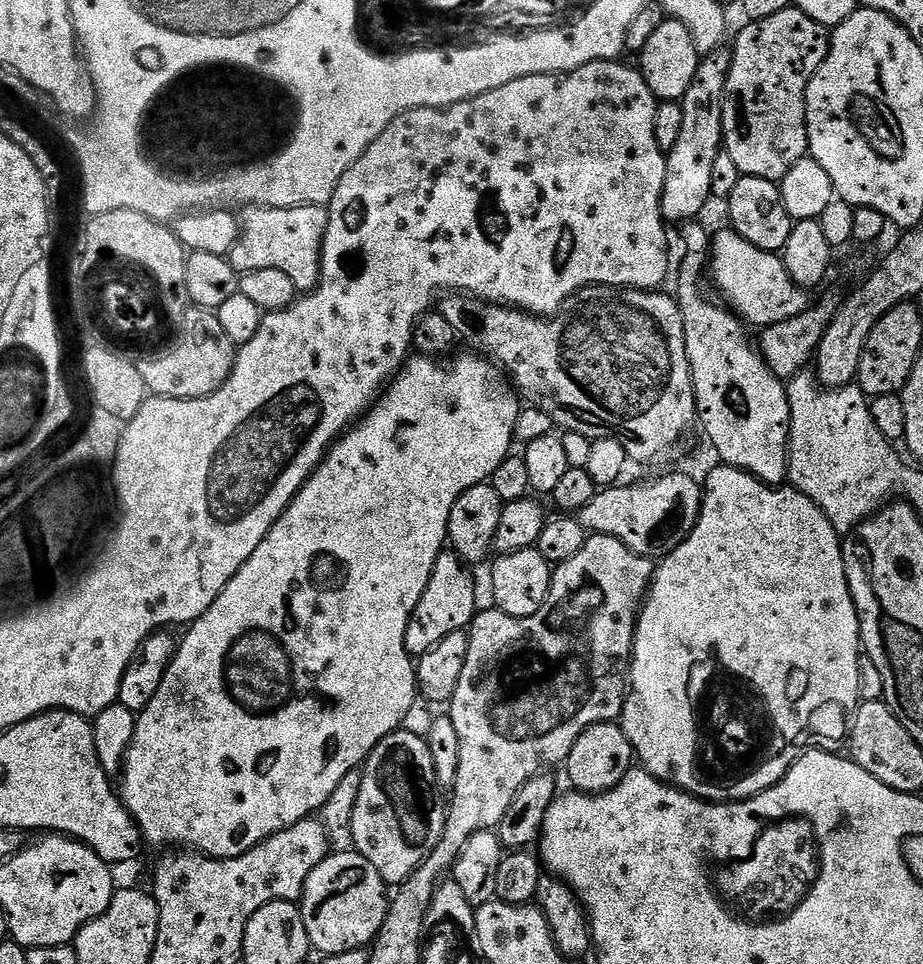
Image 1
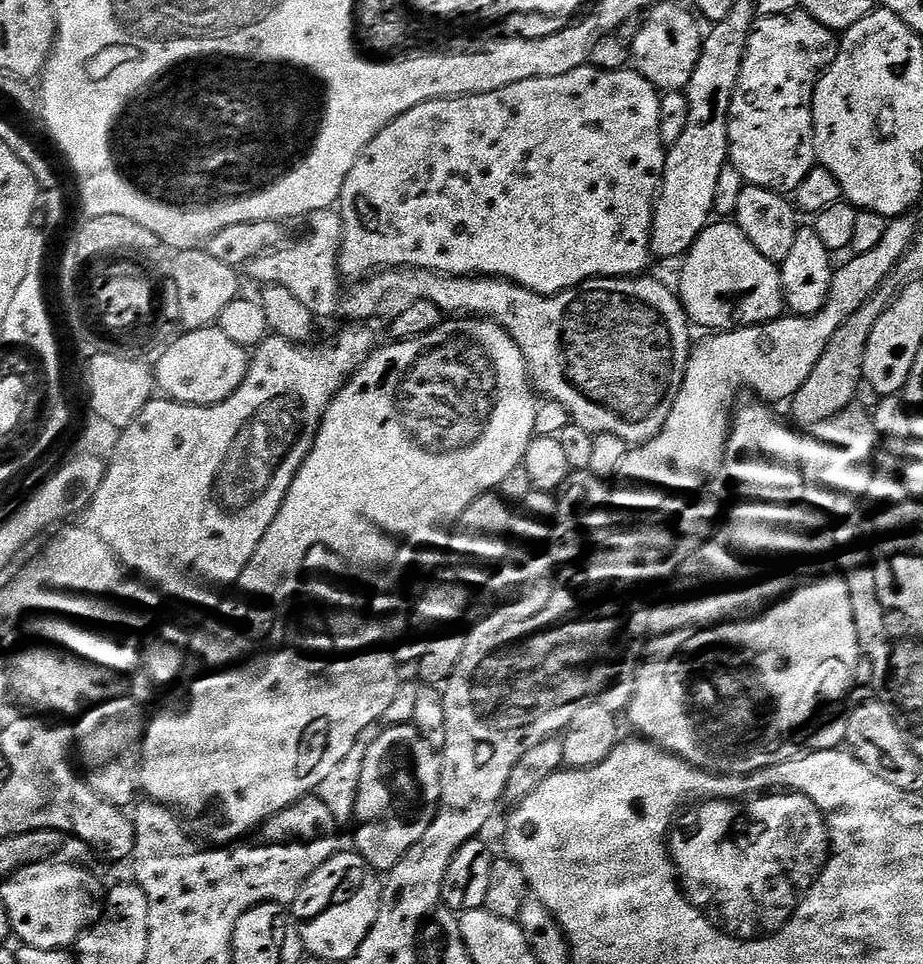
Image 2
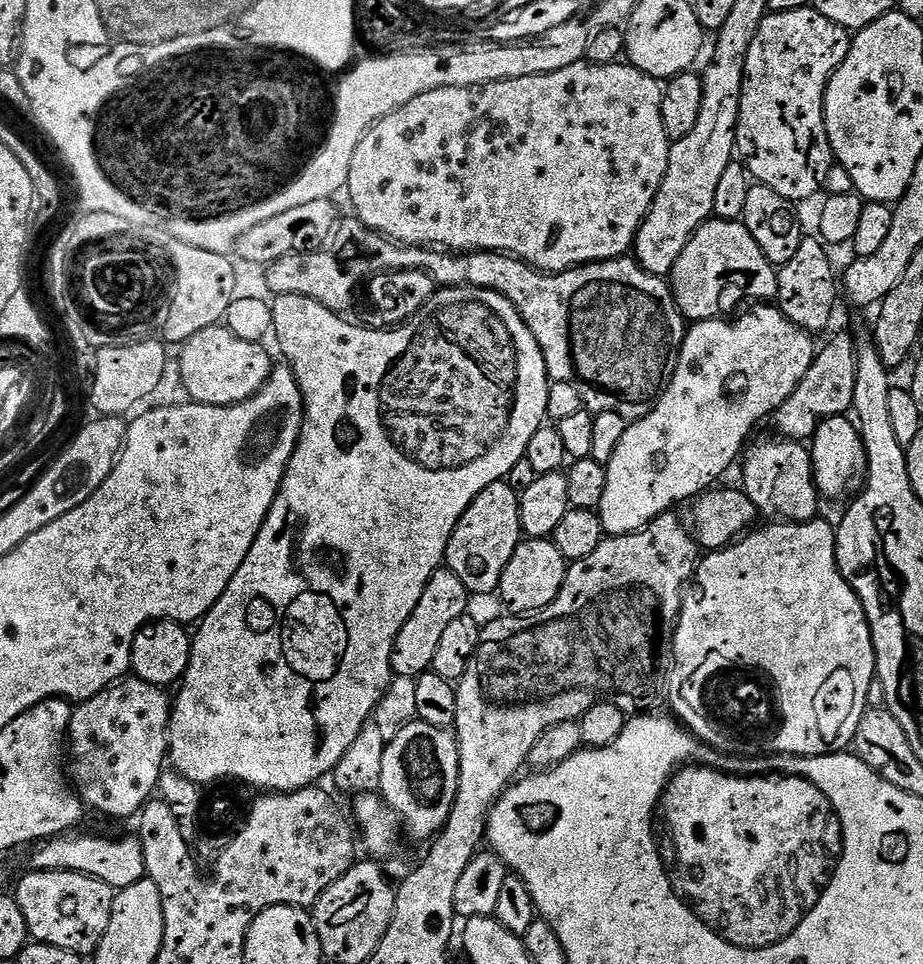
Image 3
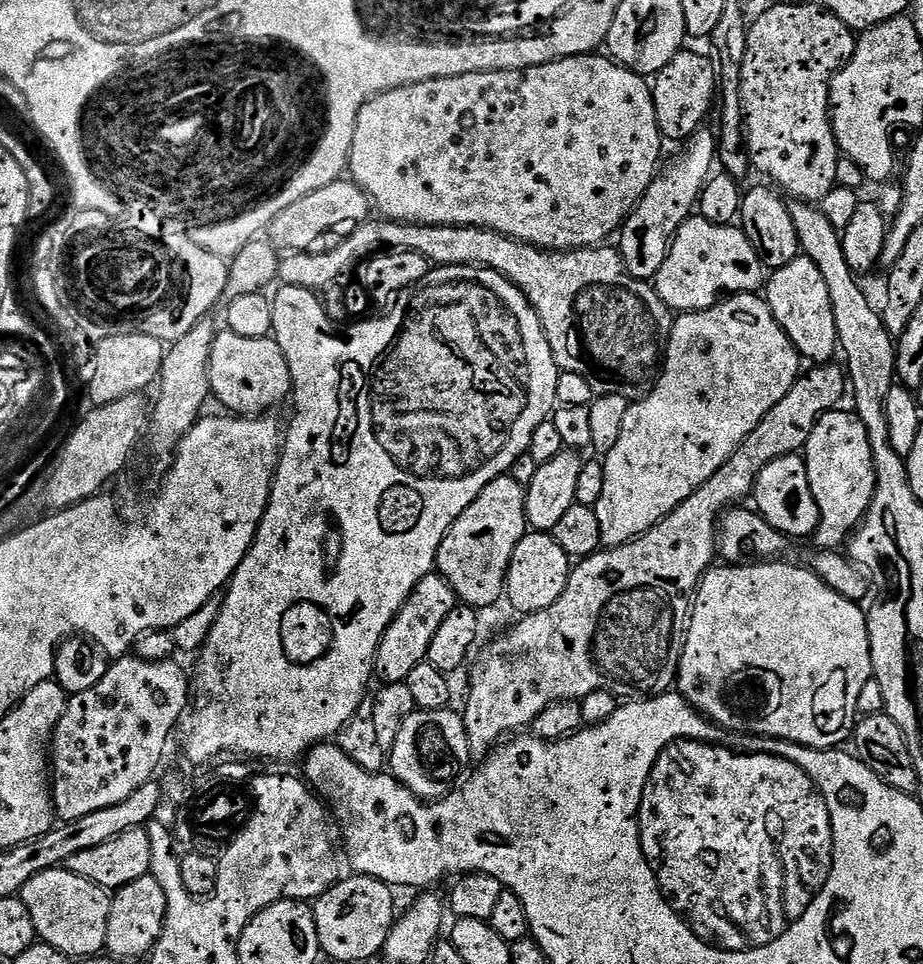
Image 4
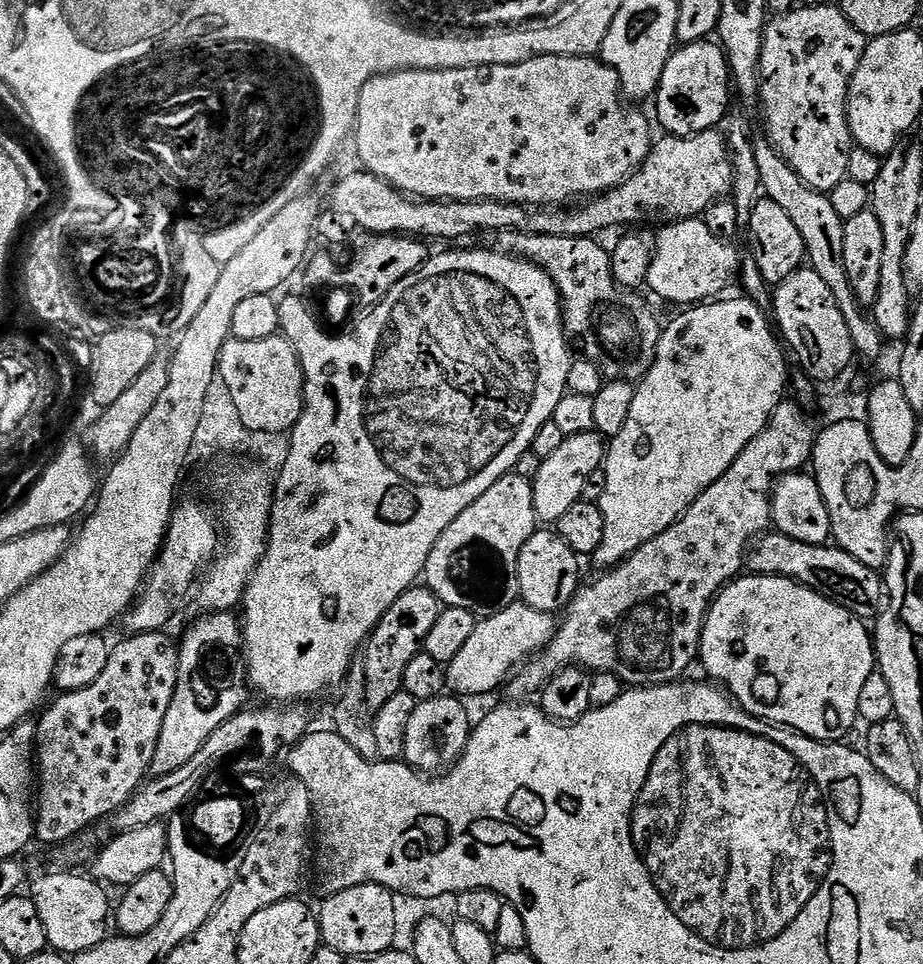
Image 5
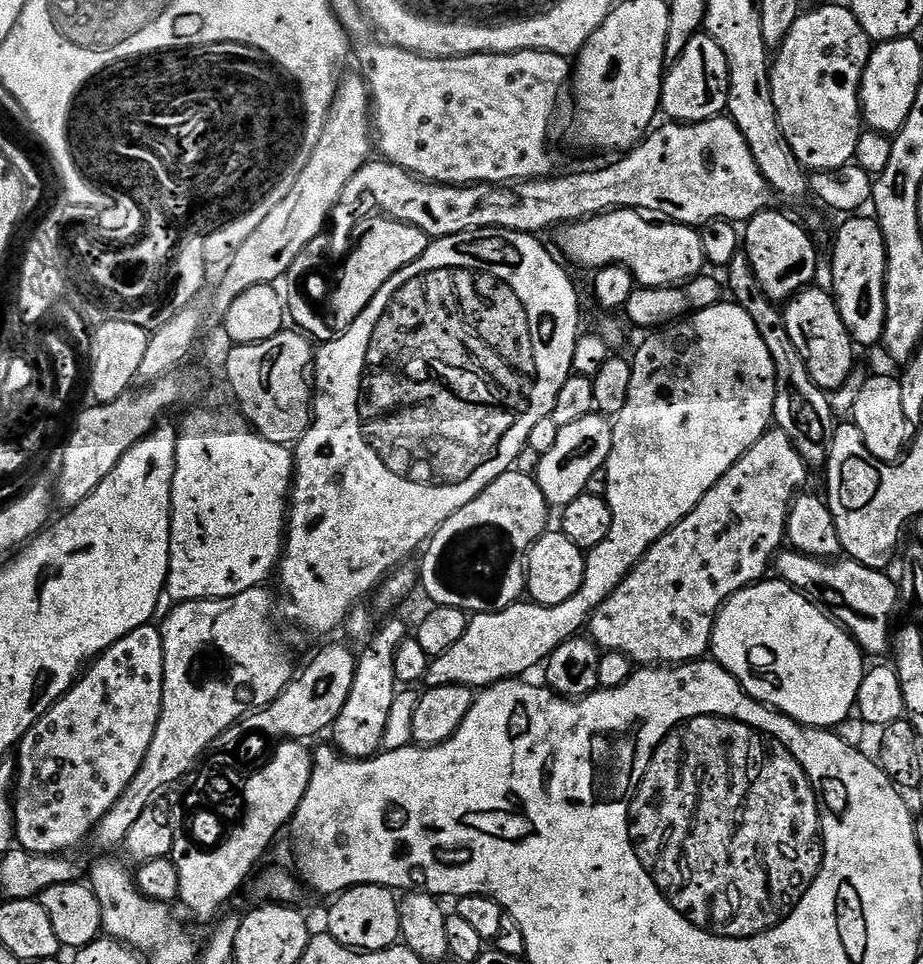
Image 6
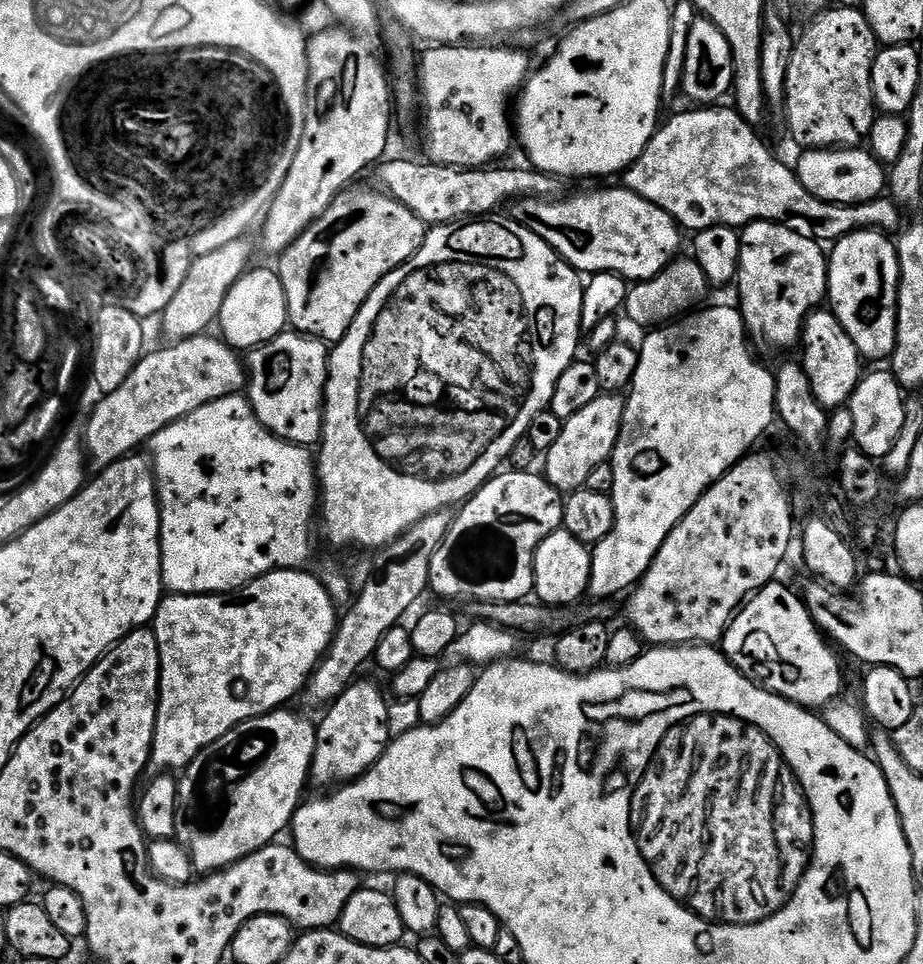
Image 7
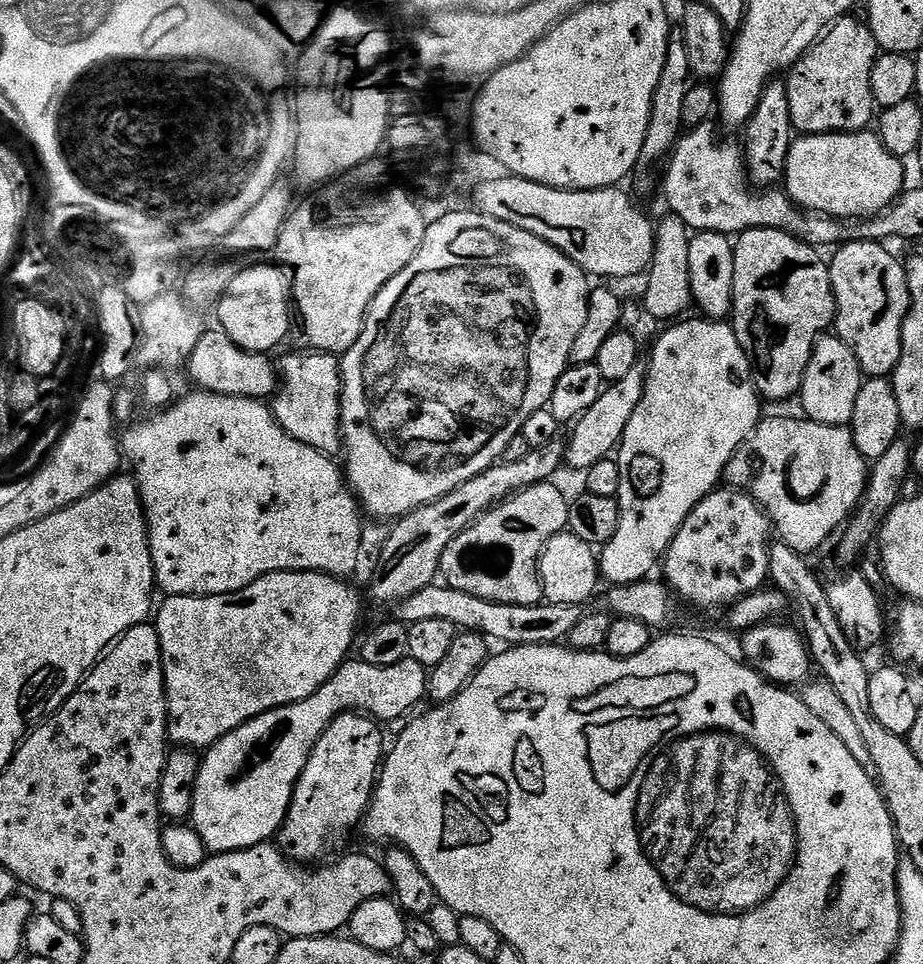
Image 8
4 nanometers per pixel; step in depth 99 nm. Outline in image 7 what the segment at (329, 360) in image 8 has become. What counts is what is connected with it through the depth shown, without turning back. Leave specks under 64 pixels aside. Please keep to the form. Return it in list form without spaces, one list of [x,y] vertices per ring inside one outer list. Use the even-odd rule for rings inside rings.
[[[285,330],[246,356],[246,395],[254,414],[278,438],[291,444],[319,445],[324,435],[324,391],[330,348],[315,336]]]

